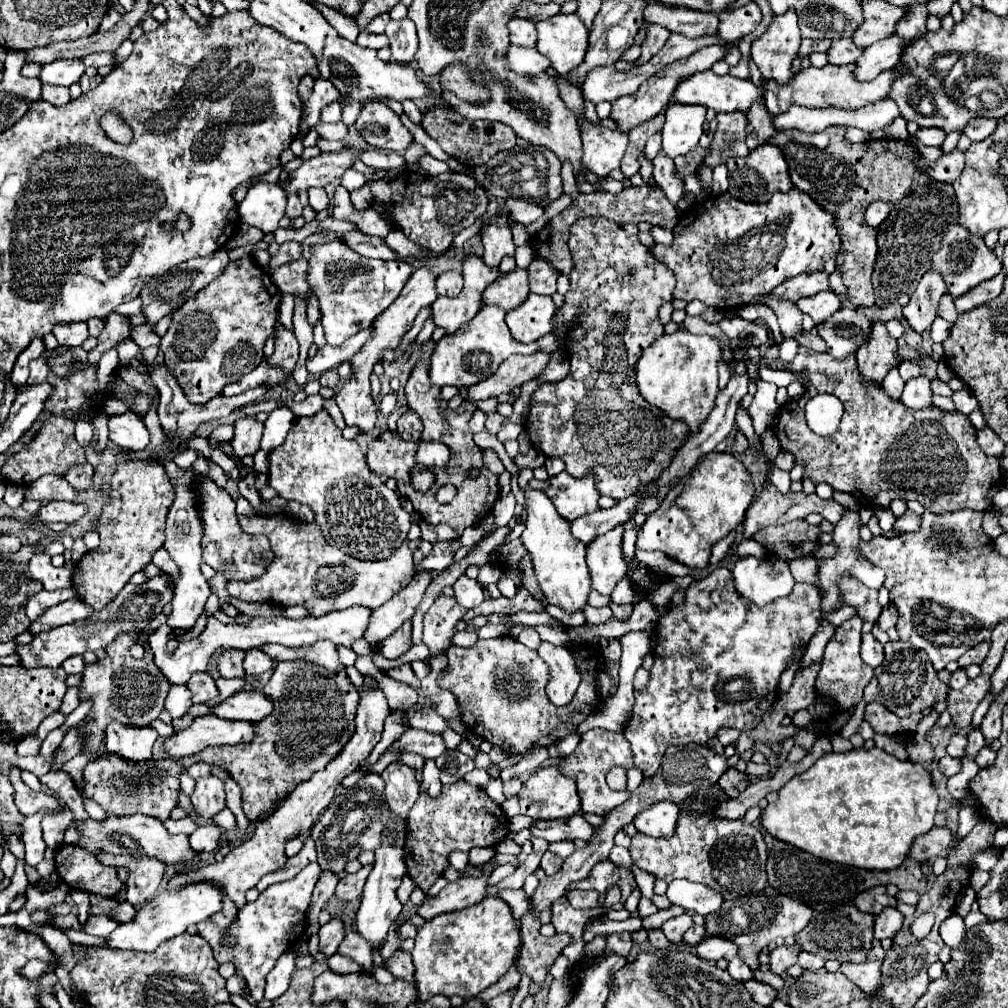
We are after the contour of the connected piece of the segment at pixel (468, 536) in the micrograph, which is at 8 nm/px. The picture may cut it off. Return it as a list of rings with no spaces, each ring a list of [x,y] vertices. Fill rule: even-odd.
[[[470,526],[464,530],[459,538],[459,541],[462,546],[472,546],[483,537],[484,533],[485,531],[480,526]]]

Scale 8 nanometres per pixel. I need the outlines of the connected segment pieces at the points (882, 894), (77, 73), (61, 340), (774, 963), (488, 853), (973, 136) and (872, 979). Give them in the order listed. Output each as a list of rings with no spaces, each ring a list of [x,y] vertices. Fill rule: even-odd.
[[[876,886],[876,888],[866,890],[864,894],[860,894],[860,896],[856,898],[856,906],[858,906],[858,910],[876,916],[876,914],[882,912],[882,908],[886,908],[886,906],[896,906],[896,898],[892,898],[892,896],[886,892],[886,886]]]
[[[56,60],[52,64],[42,66],[40,80],[42,84],[56,84],[56,86],[72,86],[80,80],[86,66],[82,60]]]
[[[70,322],[68,326],[56,326],[52,334],[60,346],[82,346],[82,342],[88,338],[88,326],[86,322]]]
[[[800,944],[774,948],[774,950],[770,952],[770,970],[776,972],[776,974],[786,972],[786,968],[790,968],[792,964],[798,962],[798,954],[800,954],[800,952],[802,952]]]
[[[488,846],[488,848],[472,848],[470,850],[470,864],[486,864],[490,862],[490,858],[496,854],[496,846]]]
[[[972,118],[972,122],[968,122],[968,126],[964,126],[964,134],[970,140],[984,140],[992,134],[992,130],[996,130],[994,118]]]
[[[880,942],[872,944],[872,950],[866,954],[866,960],[860,964],[854,962],[844,962],[840,966],[840,970],[856,984],[860,986],[860,990],[864,990],[866,994],[872,994],[878,986],[880,986],[880,966],[884,962],[884,948],[880,946]]]

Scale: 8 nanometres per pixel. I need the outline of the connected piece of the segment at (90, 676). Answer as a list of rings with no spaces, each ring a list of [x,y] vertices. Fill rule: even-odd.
[[[122,633],[122,640],[114,640],[106,648],[106,658],[96,660],[94,664],[86,664],[86,670],[82,672],[82,682],[80,682],[80,702],[92,700],[92,708],[86,714],[86,724],[84,724],[84,734],[86,734],[86,744],[84,744],[84,754],[96,752],[98,756],[108,754],[104,742],[106,742],[106,726],[110,722],[120,722],[124,726],[134,726],[134,728],[144,728],[150,726],[154,720],[158,720],[160,712],[164,710],[164,700],[170,692],[170,682],[160,674],[152,660],[152,650],[148,642],[142,642],[142,636],[130,636]],[[134,644],[142,644],[144,648],[144,658],[136,660],[130,654],[130,648]]]

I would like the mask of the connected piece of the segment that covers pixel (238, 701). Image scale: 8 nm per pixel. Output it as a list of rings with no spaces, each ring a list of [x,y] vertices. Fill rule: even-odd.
[[[260,690],[238,692],[214,706],[214,714],[228,720],[258,722],[272,712],[272,702]]]

